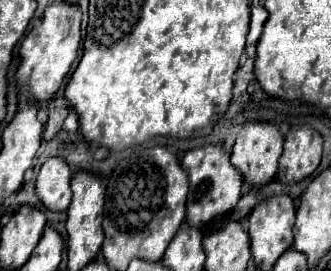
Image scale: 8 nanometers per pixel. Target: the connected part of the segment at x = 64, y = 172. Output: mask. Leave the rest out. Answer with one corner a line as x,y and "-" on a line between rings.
49,156
37,176
37,194
41,202
57,212
63,212
71,204
71,166
61,156

